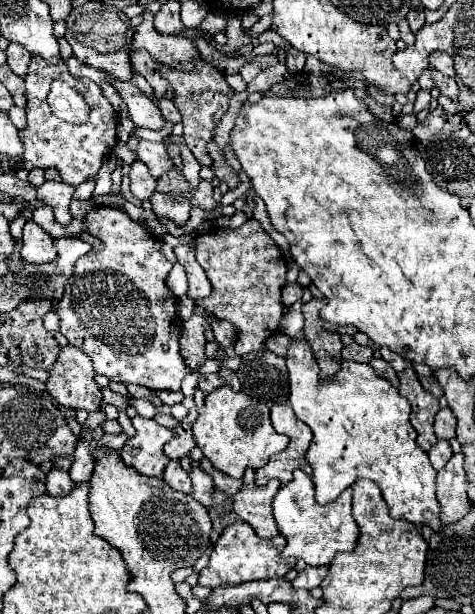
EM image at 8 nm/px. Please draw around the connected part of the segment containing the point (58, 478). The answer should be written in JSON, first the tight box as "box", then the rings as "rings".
{"box":[46,469,76,495],"rings":[[[52,469],[48,473],[48,479],[46,479],[48,495],[68,495],[68,491],[72,491],[72,487],[76,487],[76,483],[68,477],[68,473],[64,473],[60,469]]]}

